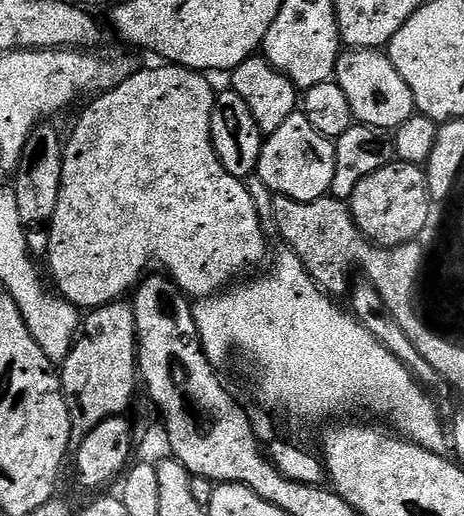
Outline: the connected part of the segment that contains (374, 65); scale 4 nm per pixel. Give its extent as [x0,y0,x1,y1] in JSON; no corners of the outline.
[335,48,415,131]

